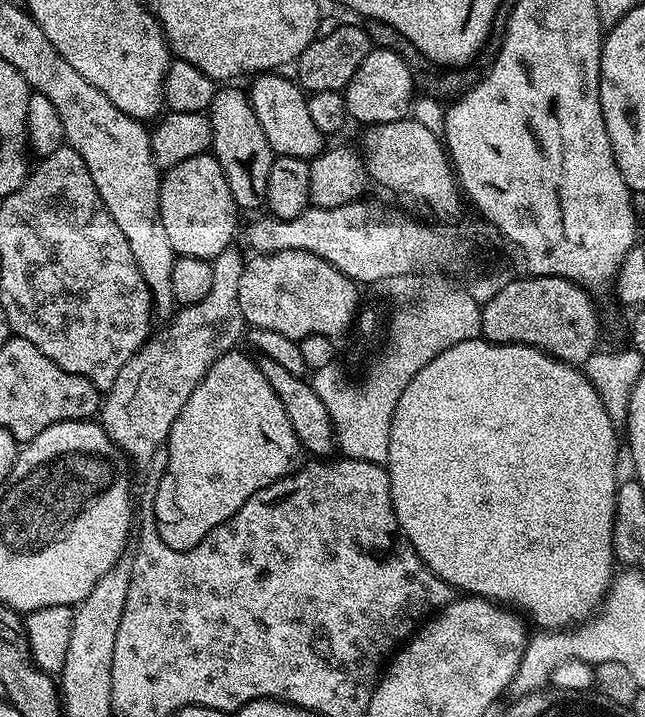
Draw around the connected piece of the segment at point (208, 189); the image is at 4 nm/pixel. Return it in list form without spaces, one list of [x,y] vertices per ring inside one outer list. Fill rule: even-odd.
[[[205,154],[202,156],[195,156],[194,158],[186,158],[186,162],[178,162],[178,166],[167,169],[163,173],[160,181],[160,221],[162,226],[166,226],[166,238],[170,238],[170,246],[177,257],[189,256],[190,258],[198,258],[199,260],[213,261],[216,256],[222,254],[224,251],[231,249],[234,242],[232,239],[237,239],[238,228],[236,232],[236,215],[238,215],[238,209],[236,207],[236,199],[234,194],[230,194],[230,182],[226,182],[226,174],[222,170],[222,166],[218,163],[215,155]]]

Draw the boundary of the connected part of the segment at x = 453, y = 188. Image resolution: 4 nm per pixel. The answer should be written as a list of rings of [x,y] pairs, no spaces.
[[[411,117],[365,129],[364,157],[371,181],[380,182],[412,202],[424,204],[438,219],[452,222],[462,214],[462,196],[447,149],[439,135]]]

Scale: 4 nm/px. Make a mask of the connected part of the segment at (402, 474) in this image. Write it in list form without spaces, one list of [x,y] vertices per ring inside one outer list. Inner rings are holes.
[[[483,338],[458,342],[458,346],[442,350],[434,362],[422,366],[422,370],[410,378],[410,386],[402,390],[402,398],[398,398],[398,406],[394,410],[386,467],[392,491],[392,509],[396,512],[400,529],[424,565],[457,593],[480,596],[500,606],[515,606],[521,613],[528,612],[527,619],[532,619],[540,630],[564,630],[575,626],[599,609],[614,579],[612,535],[618,487],[616,463],[620,460],[620,448],[622,452],[622,440],[616,437],[616,428],[598,390],[579,367],[563,364],[561,360],[525,344],[491,344]]]

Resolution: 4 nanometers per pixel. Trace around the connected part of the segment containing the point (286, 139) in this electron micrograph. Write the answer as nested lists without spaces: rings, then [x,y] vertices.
[[[273,70],[257,75],[251,81],[250,99],[254,114],[258,114],[258,126],[262,126],[262,134],[266,134],[266,142],[270,142],[276,156],[293,156],[303,160],[319,156],[325,151],[326,136],[318,130],[314,118],[310,118],[308,96],[295,79],[287,80],[280,75],[284,74]]]

